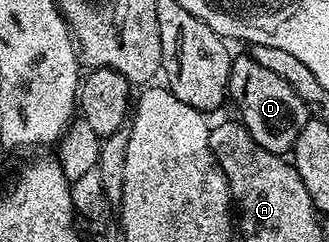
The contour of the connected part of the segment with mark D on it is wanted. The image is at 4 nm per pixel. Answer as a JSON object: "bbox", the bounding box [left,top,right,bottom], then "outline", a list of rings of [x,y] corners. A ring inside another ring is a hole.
{"bbox":[228,53,310,155],"outline":[[[248,53],[237,54],[232,60],[228,78],[228,95],[231,102],[232,99],[236,102],[236,107],[240,110],[239,122],[243,123],[250,137],[254,137],[254,141],[262,145],[262,149],[275,155],[291,152],[298,133],[302,133],[310,118],[302,97],[294,93],[290,81],[278,77],[274,69],[260,65]]]}

